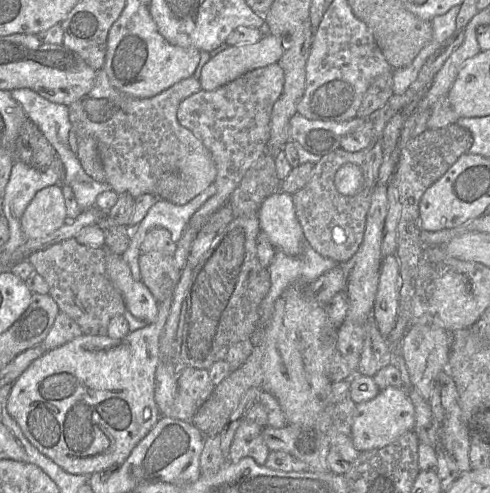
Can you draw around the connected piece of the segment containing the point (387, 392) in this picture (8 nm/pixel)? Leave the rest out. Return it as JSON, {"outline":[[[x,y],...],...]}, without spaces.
{"outline":[[[389,386],[372,400],[356,405],[352,422],[353,445],[360,452],[385,447],[413,430],[415,421],[415,408],[408,395],[408,389]]]}

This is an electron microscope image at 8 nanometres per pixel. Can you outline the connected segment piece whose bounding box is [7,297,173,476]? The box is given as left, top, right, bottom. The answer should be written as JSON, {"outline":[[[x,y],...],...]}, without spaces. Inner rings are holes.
{"outline":[[[173,297],[158,303],[158,316],[156,321],[144,328],[130,331],[129,334],[123,338],[83,334],[57,348],[45,352],[35,359],[11,385],[7,401],[7,411],[9,415],[17,422],[28,441],[42,454],[49,457],[62,469],[72,474],[90,476],[93,473],[123,463],[135,446],[149,433],[162,416],[155,401],[155,374],[160,362],[160,336],[164,329],[164,321],[167,314],[169,314],[169,308],[171,308],[172,302]]]}

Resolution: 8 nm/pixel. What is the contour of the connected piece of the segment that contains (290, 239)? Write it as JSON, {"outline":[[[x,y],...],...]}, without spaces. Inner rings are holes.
{"outline":[[[279,191],[269,196],[258,211],[259,227],[276,250],[298,256],[305,245],[302,226],[297,218],[292,194]]]}

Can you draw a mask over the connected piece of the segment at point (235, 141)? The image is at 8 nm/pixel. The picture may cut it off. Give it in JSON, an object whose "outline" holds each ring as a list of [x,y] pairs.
{"outline":[[[278,63],[254,69],[212,91],[200,90],[185,98],[178,106],[177,120],[189,129],[210,151],[217,168],[216,193],[190,218],[188,224],[199,230],[208,218],[229,202],[232,192],[246,171],[266,152],[270,136],[270,119],[273,106],[284,86],[284,71]]]}

